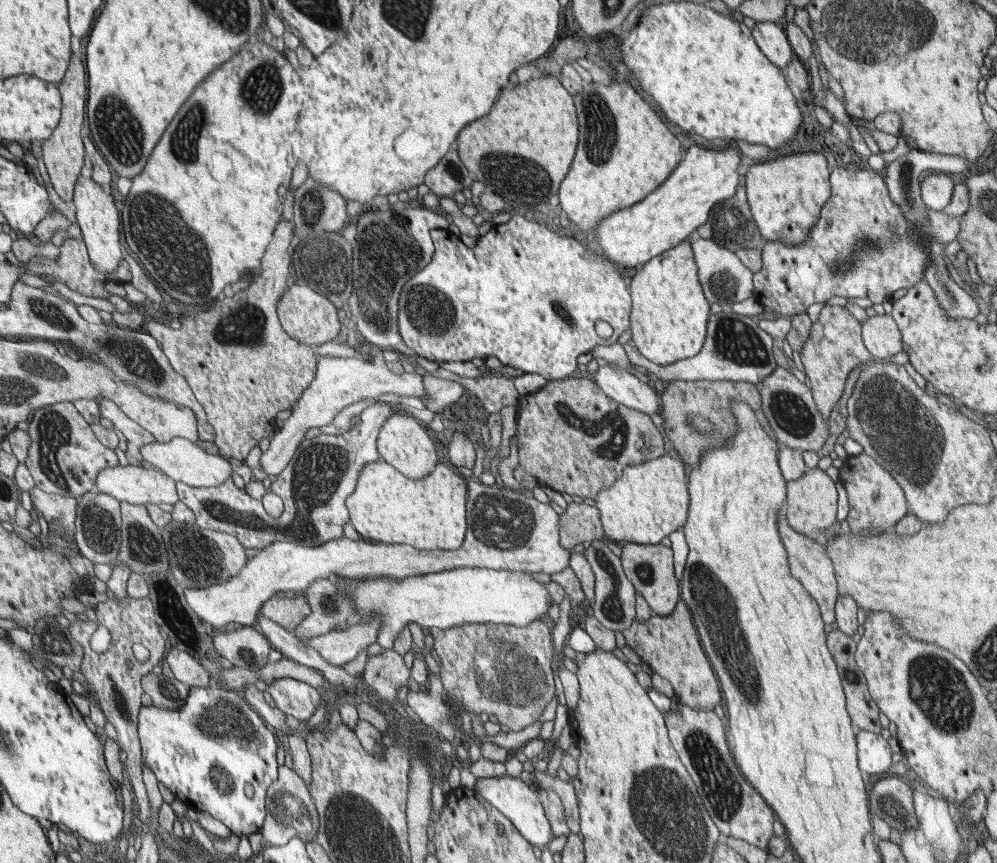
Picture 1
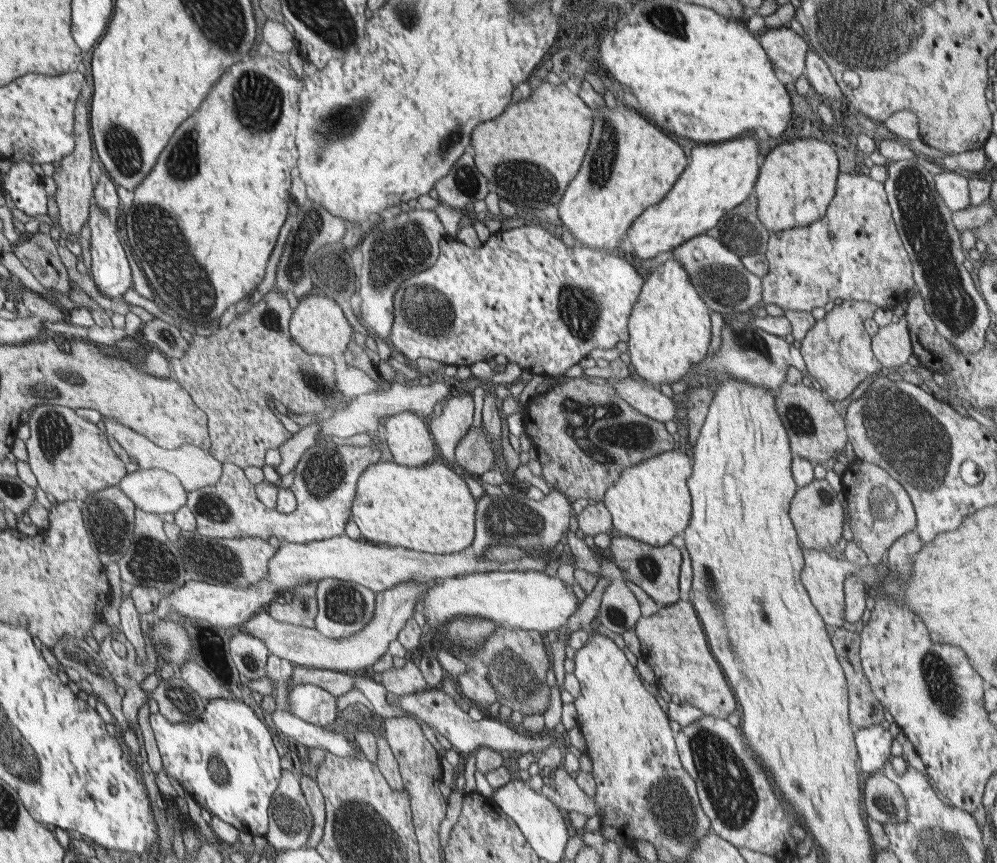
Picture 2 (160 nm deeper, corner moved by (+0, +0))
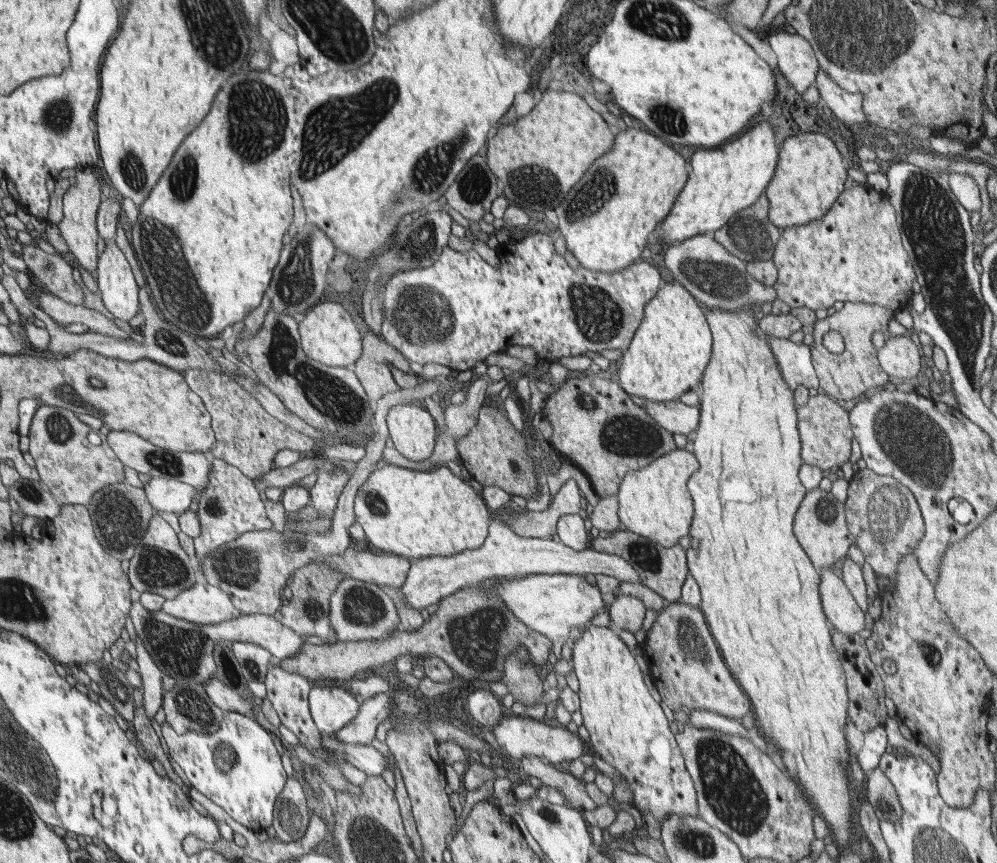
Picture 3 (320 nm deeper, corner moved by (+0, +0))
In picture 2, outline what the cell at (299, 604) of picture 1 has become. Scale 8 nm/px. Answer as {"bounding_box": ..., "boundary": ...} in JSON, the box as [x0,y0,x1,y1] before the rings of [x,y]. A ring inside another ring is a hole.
{"bounding_box":[267,580,318,629],"boundary":[[[313,580],[308,584],[295,586],[291,604],[272,602],[267,607],[268,613],[275,621],[315,629],[315,618],[318,615],[317,584],[318,581]]]}

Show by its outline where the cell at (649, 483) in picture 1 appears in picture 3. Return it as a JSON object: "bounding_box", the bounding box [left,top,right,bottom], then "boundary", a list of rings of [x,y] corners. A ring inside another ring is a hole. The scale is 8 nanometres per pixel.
{"bounding_box":[615,449,700,548],"boundary":[[[679,449],[654,460],[648,467],[626,474],[615,496],[620,528],[655,540],[666,548],[678,544],[678,540],[688,534],[694,516],[693,498],[690,498],[686,482],[700,468],[700,462],[692,452]]]}

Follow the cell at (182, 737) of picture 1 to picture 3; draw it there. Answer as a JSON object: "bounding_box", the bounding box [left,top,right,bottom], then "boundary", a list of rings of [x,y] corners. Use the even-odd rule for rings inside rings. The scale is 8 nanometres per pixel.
{"bounding_box":[160,712,286,832],"boundary":[[[240,712],[222,713],[221,727],[212,734],[178,733],[164,722],[160,725],[162,740],[192,787],[218,804],[236,822],[257,832],[272,824],[274,802],[286,784],[286,772],[272,736],[258,722]]]}

